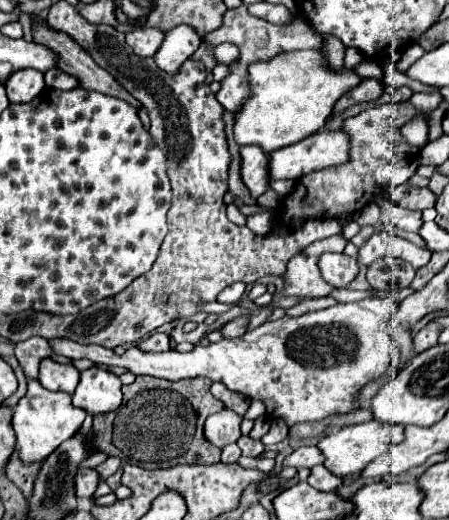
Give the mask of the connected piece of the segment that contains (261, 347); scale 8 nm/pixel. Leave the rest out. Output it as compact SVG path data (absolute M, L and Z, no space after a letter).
M366 297L296 319L282 317L246 331L238 339L222 339L208 347L196 345L190 353L142 353L130 347L126 353L116 355L102 345L80 345L68 339L52 339L50 345L54 353L68 359L90 359L94 365L122 367L134 375L152 375L168 381L208 377L248 399L264 401L270 419L282 419L292 427L358 409L356 397L360 389L390 367L390 355L396 347L388 339L388 321L396 309L398 305L390 297Z

